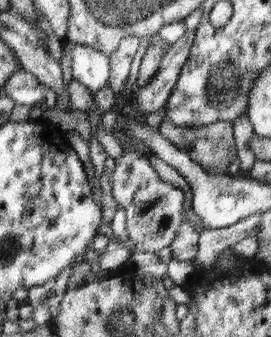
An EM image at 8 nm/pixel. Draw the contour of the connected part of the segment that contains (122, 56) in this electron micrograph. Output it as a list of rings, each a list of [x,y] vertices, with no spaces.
[[[135,35],[125,37],[121,39],[121,43],[116,49],[116,52],[108,57],[111,68],[108,85],[113,92],[122,92],[129,76],[134,56],[139,50],[139,45],[139,38]]]

